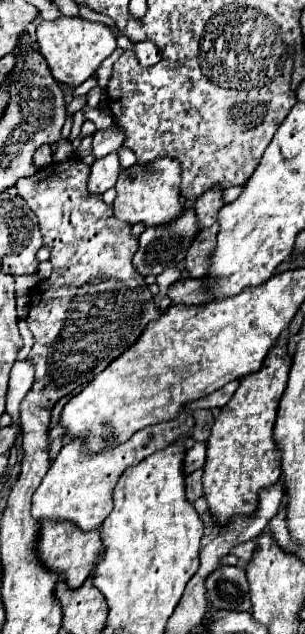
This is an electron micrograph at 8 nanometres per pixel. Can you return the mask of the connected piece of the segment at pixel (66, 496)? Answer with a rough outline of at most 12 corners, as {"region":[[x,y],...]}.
{"region":[[188,411],[96,457],[68,441],[32,497],[36,521],[94,531],[120,473],[180,435]]}

